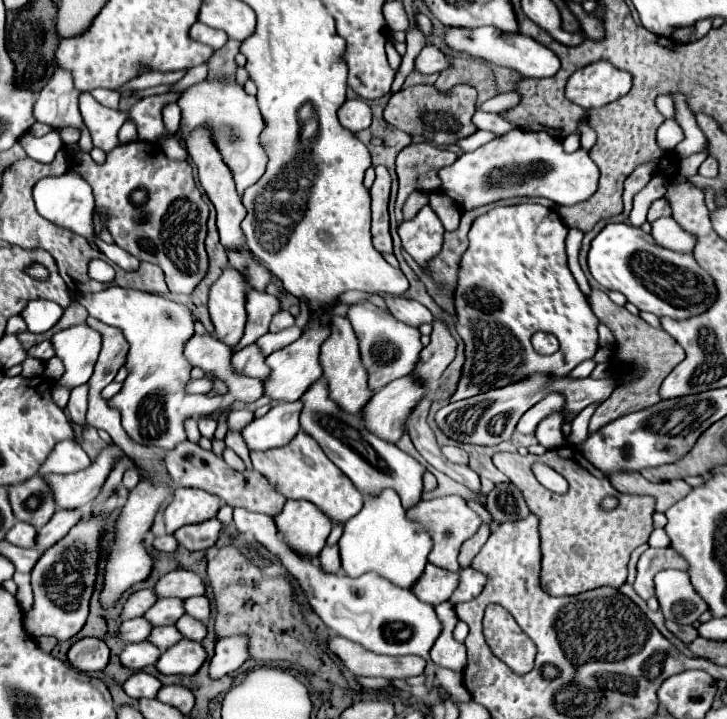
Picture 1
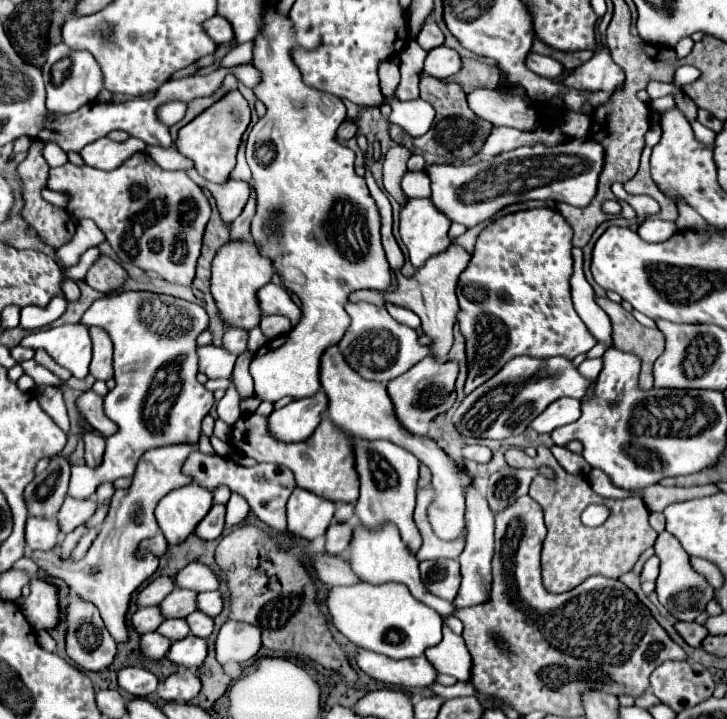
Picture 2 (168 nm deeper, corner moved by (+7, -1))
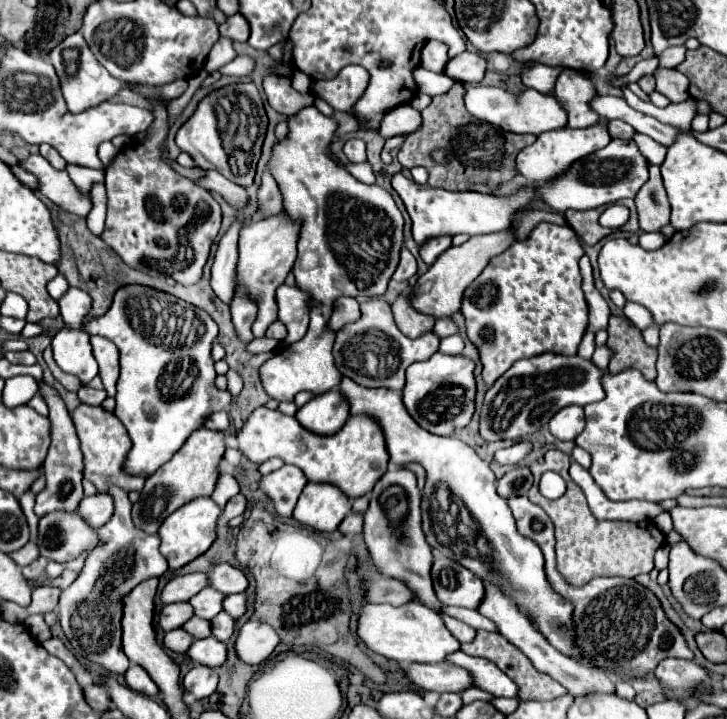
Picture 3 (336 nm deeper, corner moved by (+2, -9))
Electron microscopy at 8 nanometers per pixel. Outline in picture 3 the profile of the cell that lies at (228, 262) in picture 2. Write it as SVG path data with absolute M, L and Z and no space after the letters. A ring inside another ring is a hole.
M278 214L276 218L264 218L252 222L240 230L238 242L238 264L236 264L236 282L246 282L246 294L258 306L258 318L252 326L256 338L264 336L266 328L276 320L276 288L286 280L288 272L296 260L296 240L298 240L298 224Z

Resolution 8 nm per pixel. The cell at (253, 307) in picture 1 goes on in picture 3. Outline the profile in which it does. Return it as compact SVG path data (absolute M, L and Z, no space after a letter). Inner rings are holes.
M282 284L276 290L276 304L278 304L278 320L286 326L287 336L283 343L294 344L304 338L308 330L308 294L304 294L296 286Z

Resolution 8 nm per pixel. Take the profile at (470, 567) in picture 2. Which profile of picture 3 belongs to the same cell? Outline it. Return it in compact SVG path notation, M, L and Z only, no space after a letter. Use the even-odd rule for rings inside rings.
M484 580L484 598L482 598L480 606L478 606L478 612L482 616L486 616L488 620L492 620L504 638L514 642L532 660L532 664L540 672L546 672L556 682L560 682L568 690L568 694L572 694L574 698L578 698L578 696L592 696L592 694L598 694L598 692L602 692L602 694L614 694L616 692L614 690L614 682L610 680L608 674L604 674L602 670L584 666L584 664L576 662L574 658L568 658L562 652L558 652L554 646L550 646L550 642L532 626L532 622L524 614L520 614L516 604L500 590L500 586Z

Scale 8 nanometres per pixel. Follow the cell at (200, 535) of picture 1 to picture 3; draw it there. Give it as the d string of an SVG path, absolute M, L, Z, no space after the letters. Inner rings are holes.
M242 494L234 496L234 498L232 498L232 500L230 500L230 502L224 506L222 516L220 516L220 520L218 520L218 526L228 524L232 518L236 518L236 516L244 514L244 510L246 510L246 498L244 498Z

